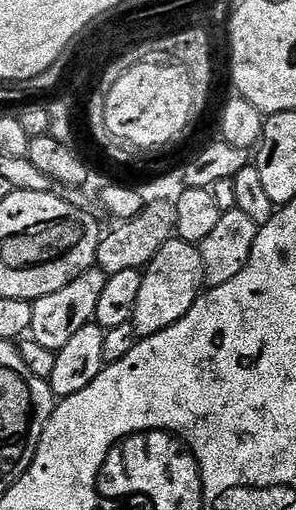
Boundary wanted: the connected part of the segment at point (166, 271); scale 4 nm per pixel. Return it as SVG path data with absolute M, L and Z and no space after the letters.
M172 237L143 271L141 293L137 296L137 309L133 320L136 336L156 335L181 321L199 298L203 286L203 262L198 246Z

